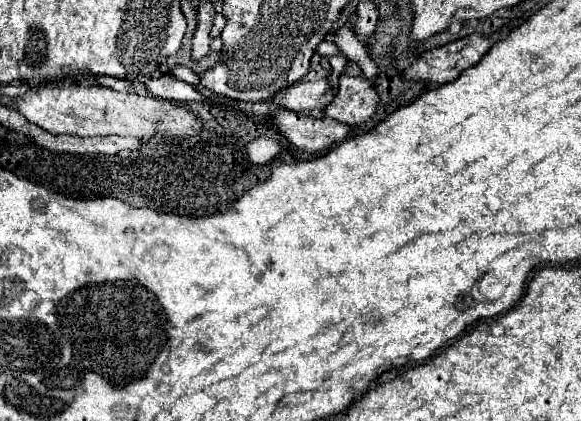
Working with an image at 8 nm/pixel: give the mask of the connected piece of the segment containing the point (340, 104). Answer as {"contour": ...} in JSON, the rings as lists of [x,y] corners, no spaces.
{"contour":[[[342,74],[339,79],[339,93],[331,105],[325,107],[325,115],[359,125],[367,123],[379,107],[379,93],[367,79],[355,79],[351,75]]]}

